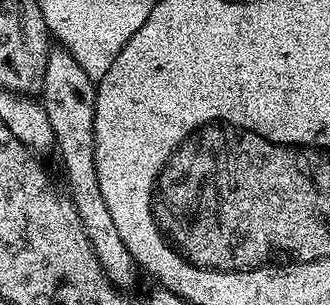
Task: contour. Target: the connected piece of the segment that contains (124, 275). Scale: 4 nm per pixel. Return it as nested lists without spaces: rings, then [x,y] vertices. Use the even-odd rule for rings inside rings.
[[[58,45],[48,50],[41,102],[45,113],[49,113],[49,125],[53,125],[54,150],[59,151],[59,159],[63,162],[63,175],[67,178],[65,191],[77,209],[77,217],[81,217],[81,225],[89,237],[89,245],[101,269],[107,274],[107,279],[116,288],[127,289],[123,287],[134,281],[137,264],[125,241],[121,241],[121,233],[117,233],[117,227],[113,225],[113,217],[109,214],[105,199],[101,197],[101,187],[97,181],[95,88],[96,84],[77,65],[77,61],[73,61],[68,51]]]

